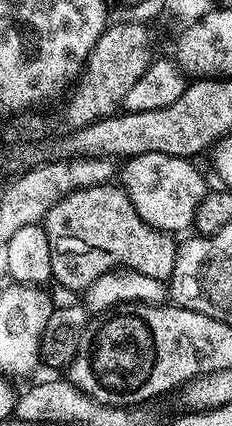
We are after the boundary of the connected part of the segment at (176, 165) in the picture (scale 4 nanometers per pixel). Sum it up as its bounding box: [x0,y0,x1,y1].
[119,152,207,234]

